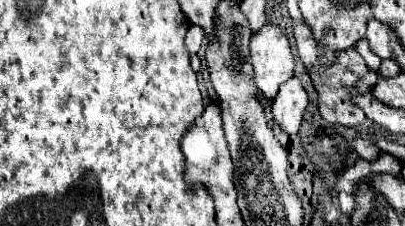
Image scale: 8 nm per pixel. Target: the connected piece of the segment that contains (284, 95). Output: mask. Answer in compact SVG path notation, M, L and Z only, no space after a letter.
M291 77L279 87L277 97L273 99L273 117L287 133L297 133L303 121L303 113L309 105L309 97L297 77Z

